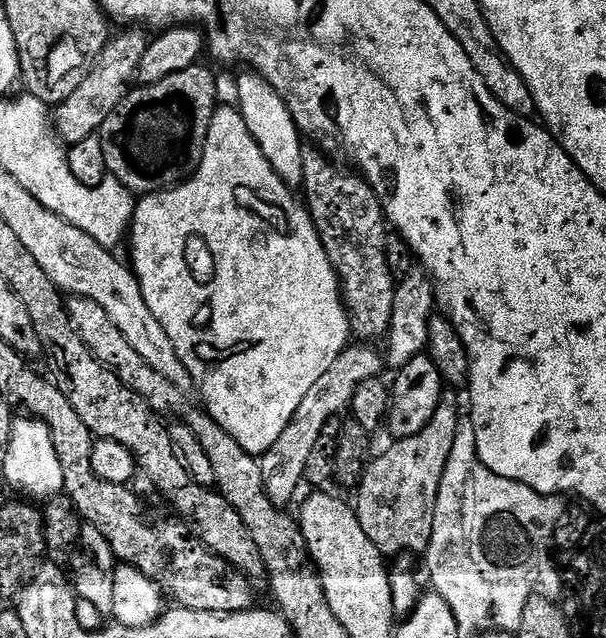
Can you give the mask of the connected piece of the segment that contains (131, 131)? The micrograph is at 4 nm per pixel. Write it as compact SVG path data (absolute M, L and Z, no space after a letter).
M197 62L186 70L178 70L178 74L170 74L153 84L133 87L98 129L102 151L106 154L108 176L122 182L122 186L126 186L129 192L136 194L139 193L139 188L148 187L152 190L167 190L184 183L198 170L204 157L212 116L218 107L216 76L202 65L203 63Z

